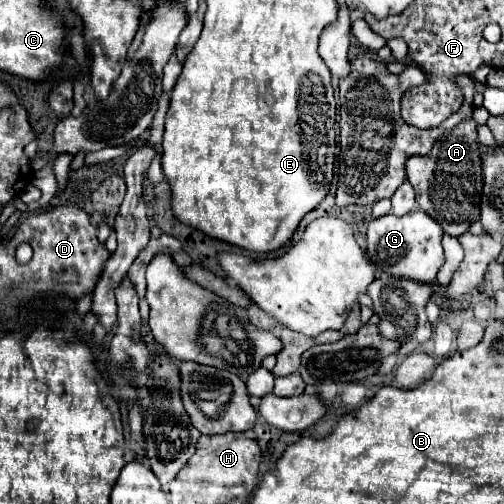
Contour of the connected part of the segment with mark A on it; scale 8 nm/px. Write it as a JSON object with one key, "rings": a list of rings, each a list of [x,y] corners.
{"rings":[[[466,119],[454,129],[442,133],[428,155],[414,155],[406,161],[406,177],[416,191],[416,203],[434,221],[442,225],[448,235],[462,235],[480,217],[482,197],[482,157],[476,133],[476,121]]]}

